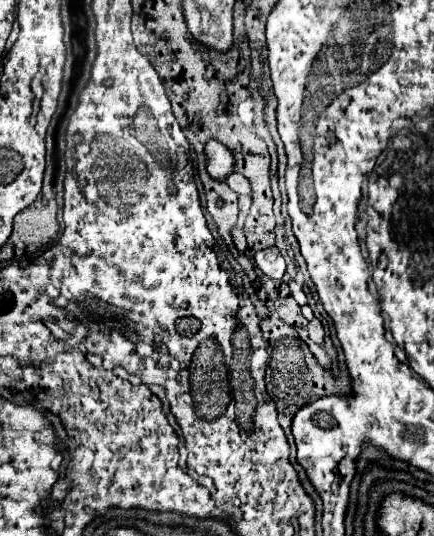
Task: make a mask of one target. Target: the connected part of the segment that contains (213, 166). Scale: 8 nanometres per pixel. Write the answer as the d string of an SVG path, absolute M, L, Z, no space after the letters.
M217 140L207 142L205 154L207 154L207 160L209 160L207 170L215 180L223 180L229 172L235 170L233 168L233 156L221 142L217 142Z

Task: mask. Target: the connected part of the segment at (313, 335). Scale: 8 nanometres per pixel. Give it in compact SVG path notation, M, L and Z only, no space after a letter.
M313 318L313 320L309 322L309 338L311 338L313 342L317 342L319 346L323 346L323 336L325 336L325 330L323 330L321 320Z

